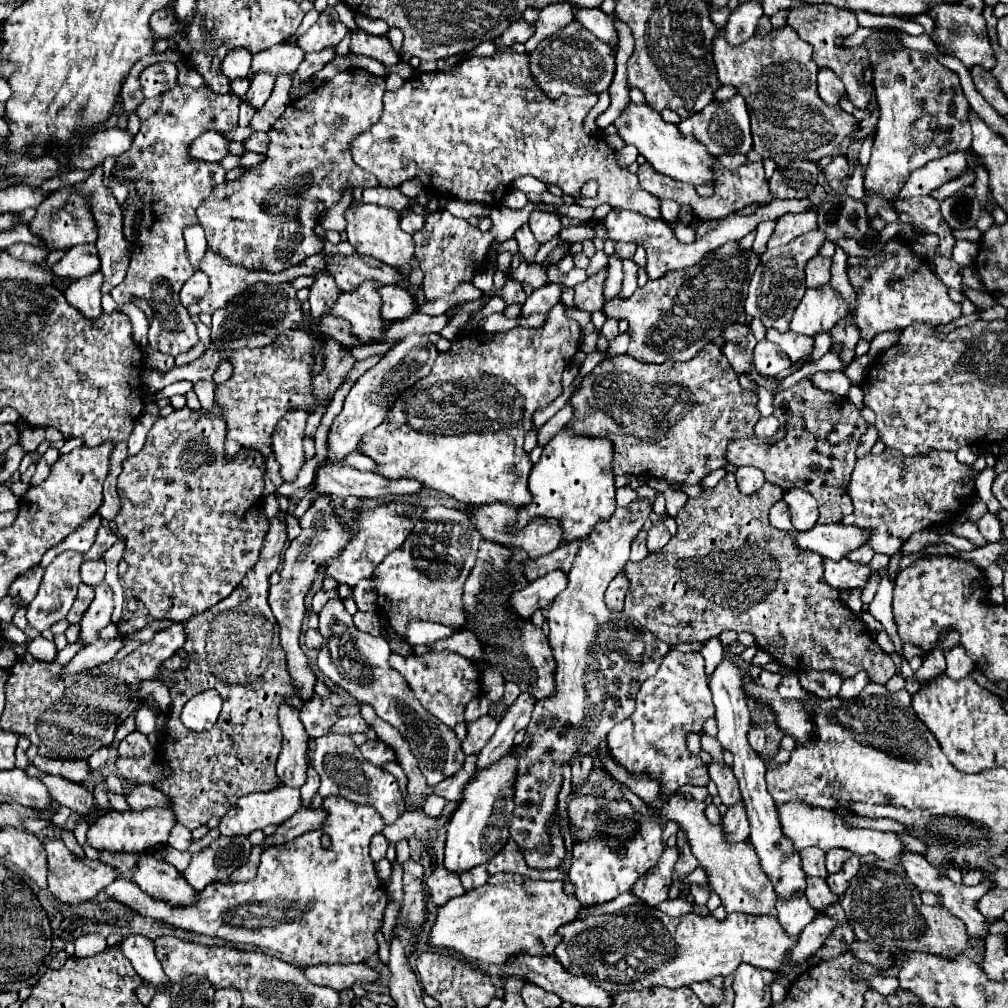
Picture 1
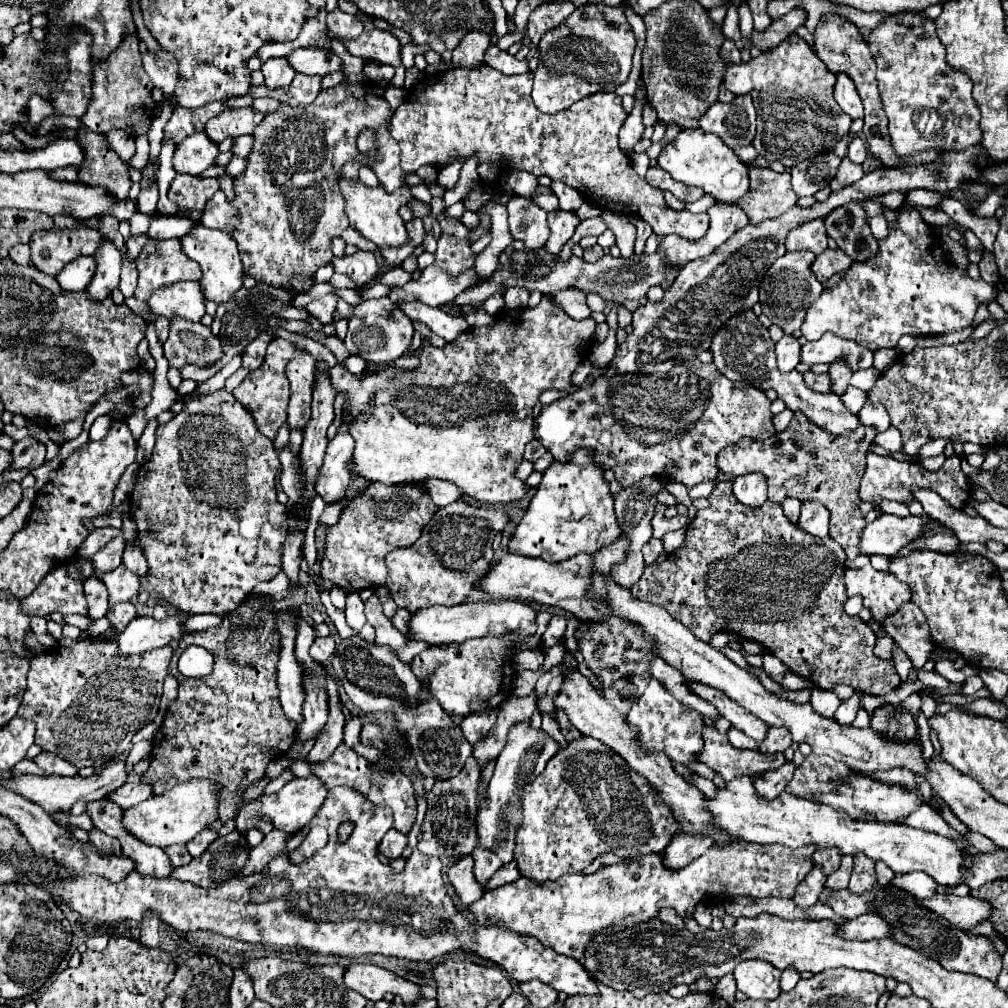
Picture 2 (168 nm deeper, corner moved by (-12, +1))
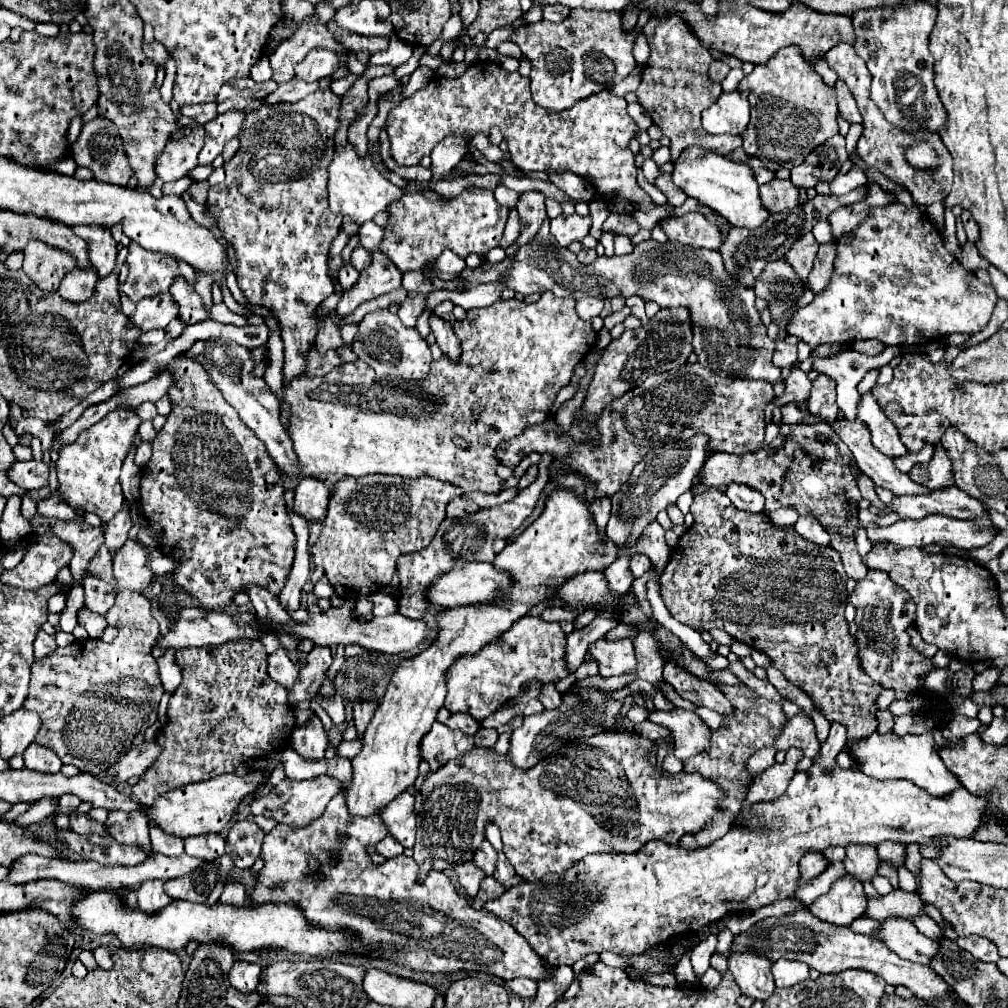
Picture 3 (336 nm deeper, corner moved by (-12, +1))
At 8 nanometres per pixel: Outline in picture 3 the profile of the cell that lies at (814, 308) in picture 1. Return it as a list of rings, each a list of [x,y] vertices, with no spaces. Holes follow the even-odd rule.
[[[891,203],[887,207],[873,207],[865,223],[853,231],[855,239],[851,243],[837,243],[837,261],[831,283],[815,295],[815,299],[797,309],[793,321],[789,323],[789,335],[799,337],[811,349],[823,343],[851,345],[857,339],[879,339],[885,345],[915,343],[927,345],[931,341],[945,339],[951,333],[977,333],[991,319],[993,307],[997,303],[995,289],[967,271],[955,257],[945,249],[943,237],[939,235],[935,223],[915,209],[903,203]]]

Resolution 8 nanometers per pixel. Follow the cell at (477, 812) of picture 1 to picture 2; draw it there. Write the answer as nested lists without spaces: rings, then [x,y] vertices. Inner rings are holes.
[[[531,719],[513,725],[507,735],[507,743],[501,755],[497,757],[495,773],[487,787],[487,799],[481,799],[479,817],[477,817],[479,845],[497,853],[503,863],[513,861],[513,841],[515,841],[517,825],[521,823],[521,787],[523,783],[533,781],[557,751],[559,751],[559,743],[551,735],[533,729]]]

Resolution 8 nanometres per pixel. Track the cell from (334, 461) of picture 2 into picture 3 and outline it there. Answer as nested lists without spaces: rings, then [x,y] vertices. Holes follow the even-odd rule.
[[[305,477],[295,489],[293,509],[297,509],[303,517],[309,517],[309,521],[323,521],[329,507],[329,497],[331,489],[323,479]]]

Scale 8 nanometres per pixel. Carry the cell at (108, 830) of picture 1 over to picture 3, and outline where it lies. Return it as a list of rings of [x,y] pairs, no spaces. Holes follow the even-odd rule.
[[[235,773],[213,777],[209,781],[201,783],[189,783],[177,789],[169,789],[165,795],[157,797],[153,807],[149,807],[149,821],[161,827],[167,835],[187,839],[191,835],[201,835],[201,833],[219,833],[227,827],[231,821],[239,801],[257,791],[261,785],[261,777],[257,773],[249,773],[247,777],[237,777]]]

